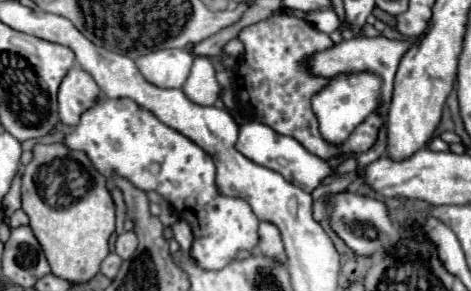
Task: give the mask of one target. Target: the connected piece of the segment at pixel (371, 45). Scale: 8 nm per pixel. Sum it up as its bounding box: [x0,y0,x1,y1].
[306,37,410,119]

